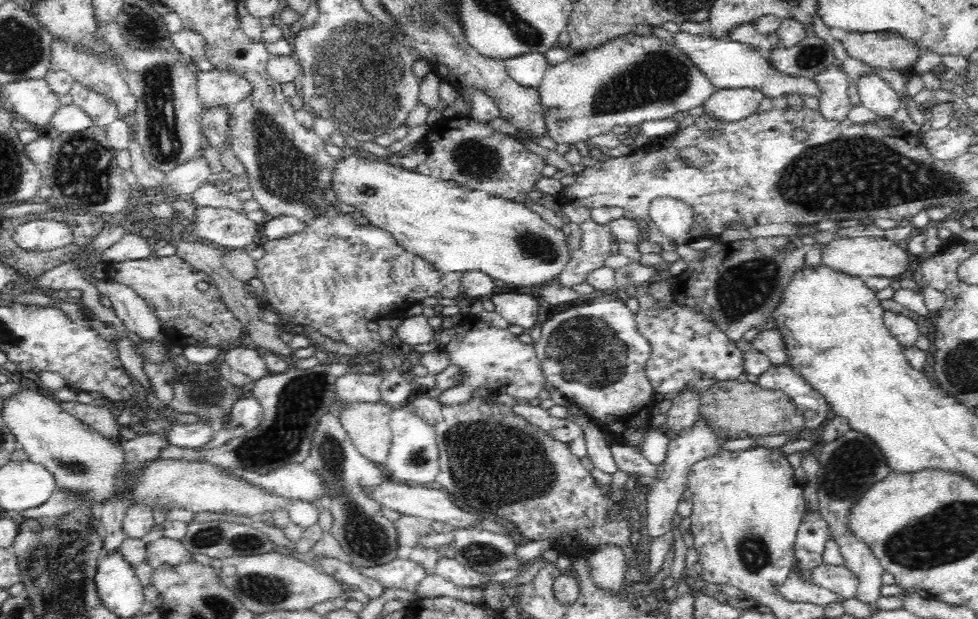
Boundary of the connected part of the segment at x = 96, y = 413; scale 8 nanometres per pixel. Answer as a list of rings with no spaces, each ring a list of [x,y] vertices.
[[[61,402],[59,404],[64,411],[77,418],[82,424],[95,430],[100,436],[108,440],[121,440],[120,425],[116,423],[116,417],[110,409],[97,406],[94,403],[81,404],[80,402]]]

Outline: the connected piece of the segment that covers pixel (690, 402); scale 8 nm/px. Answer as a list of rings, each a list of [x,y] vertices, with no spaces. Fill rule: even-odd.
[[[689,383],[682,392],[678,392],[672,398],[672,406],[667,411],[666,421],[661,426],[664,434],[678,437],[678,434],[690,430],[697,420],[697,406],[699,400],[698,391],[689,390],[694,383]]]

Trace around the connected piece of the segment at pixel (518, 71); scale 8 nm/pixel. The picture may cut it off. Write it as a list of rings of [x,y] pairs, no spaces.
[[[536,52],[505,60],[505,69],[518,84],[535,89],[539,88],[548,67],[546,57]]]

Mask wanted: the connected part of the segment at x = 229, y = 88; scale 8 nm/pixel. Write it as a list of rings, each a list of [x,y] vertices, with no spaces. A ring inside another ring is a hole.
[[[232,69],[204,71],[198,74],[197,93],[203,107],[238,104],[254,94],[254,83]]]

